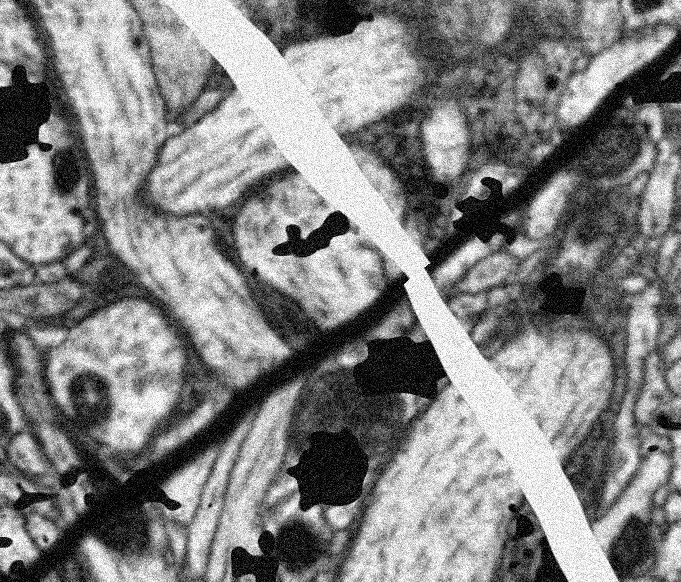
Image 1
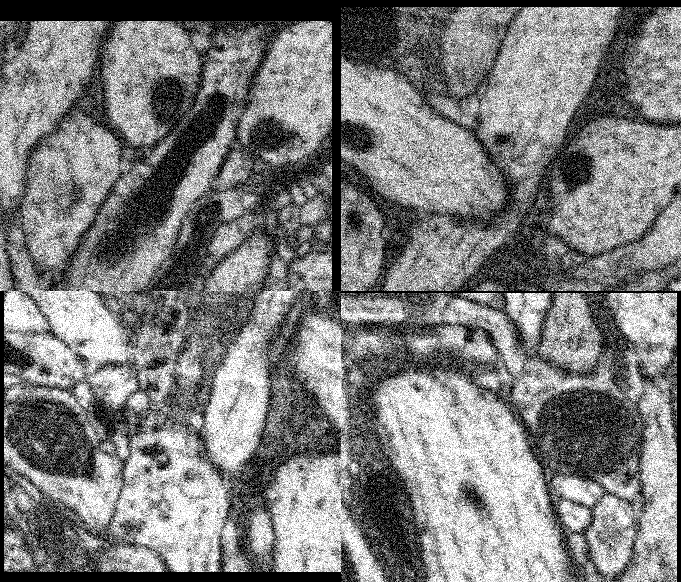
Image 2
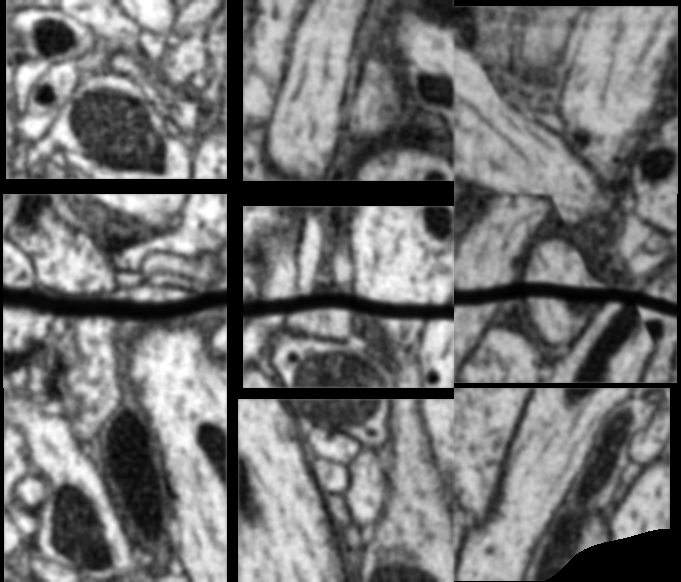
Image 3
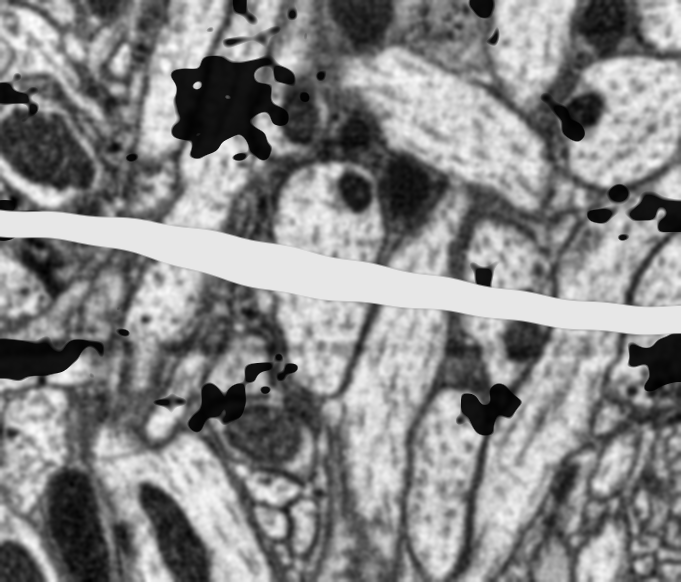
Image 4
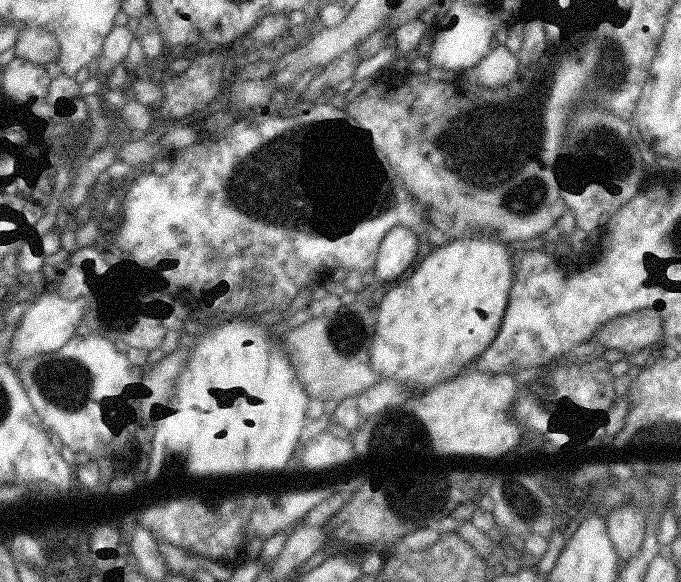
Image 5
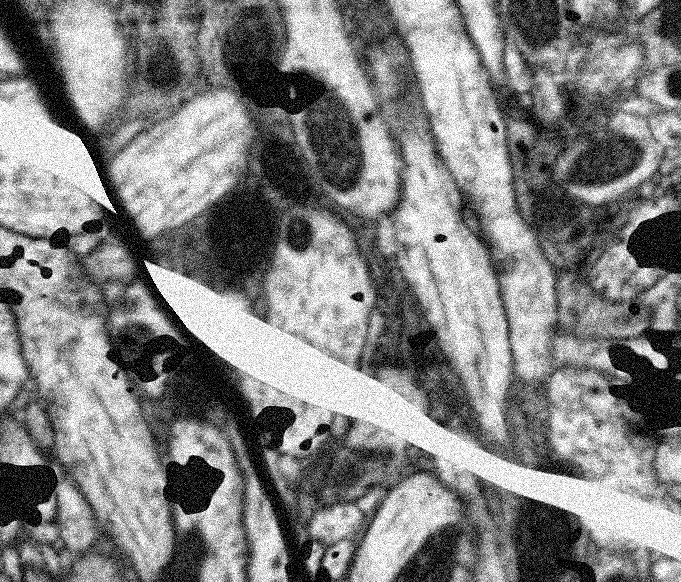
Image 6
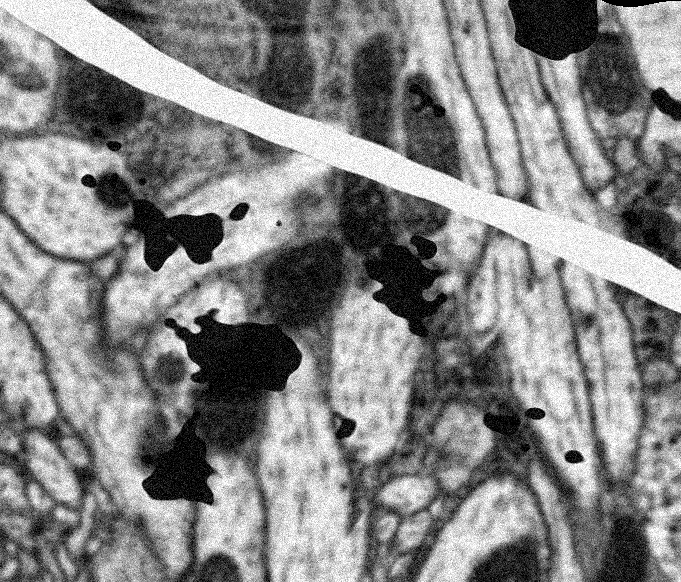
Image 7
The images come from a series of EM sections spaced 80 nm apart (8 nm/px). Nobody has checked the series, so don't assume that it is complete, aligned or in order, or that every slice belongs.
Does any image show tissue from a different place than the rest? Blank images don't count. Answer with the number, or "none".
5

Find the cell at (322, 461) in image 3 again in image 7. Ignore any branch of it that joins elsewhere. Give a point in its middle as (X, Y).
(413, 530)

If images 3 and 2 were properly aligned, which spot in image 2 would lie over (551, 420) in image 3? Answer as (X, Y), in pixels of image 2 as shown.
(137, 210)

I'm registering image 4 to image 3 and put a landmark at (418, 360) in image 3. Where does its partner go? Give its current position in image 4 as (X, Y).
(341, 400)

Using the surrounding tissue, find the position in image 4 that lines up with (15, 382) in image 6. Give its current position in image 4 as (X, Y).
(627, 383)

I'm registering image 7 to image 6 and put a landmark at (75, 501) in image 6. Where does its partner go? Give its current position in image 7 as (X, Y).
(105, 506)

